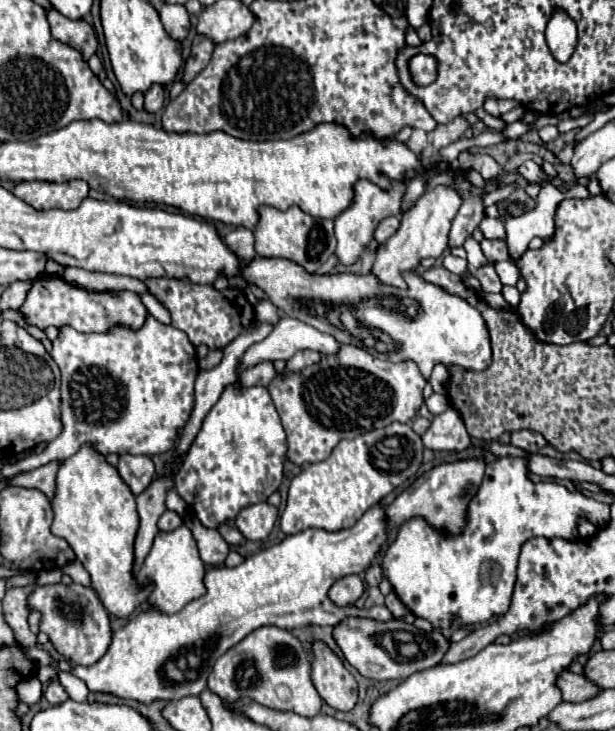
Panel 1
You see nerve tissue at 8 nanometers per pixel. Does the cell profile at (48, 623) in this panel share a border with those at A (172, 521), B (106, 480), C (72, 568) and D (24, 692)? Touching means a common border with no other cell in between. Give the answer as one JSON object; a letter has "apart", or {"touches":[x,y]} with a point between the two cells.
{"A":"apart","B":{"touches":[101,603]},"C":{"touches":[81,584]},"D":"apart"}

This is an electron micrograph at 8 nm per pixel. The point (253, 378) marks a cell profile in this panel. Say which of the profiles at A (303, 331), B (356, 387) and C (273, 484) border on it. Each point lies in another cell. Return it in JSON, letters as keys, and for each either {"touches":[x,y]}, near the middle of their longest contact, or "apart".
{"A":{"touches":[254,365]},"B":{"touches":[272,380]},"C":{"touches":[249,386]}}

